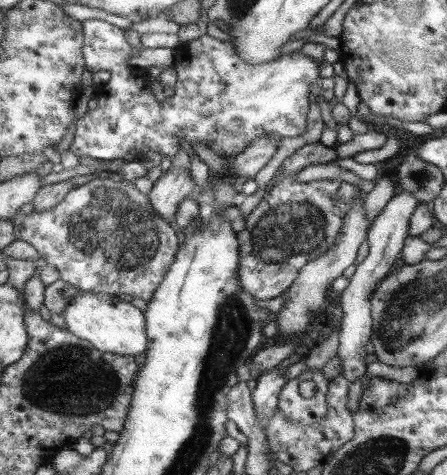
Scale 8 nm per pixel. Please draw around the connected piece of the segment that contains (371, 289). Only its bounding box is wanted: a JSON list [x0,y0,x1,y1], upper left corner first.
[337,190,420,385]

